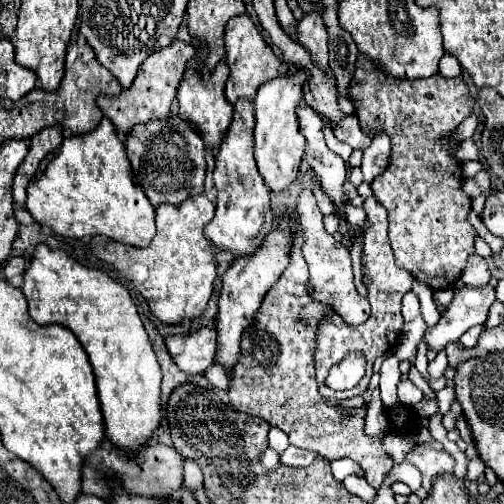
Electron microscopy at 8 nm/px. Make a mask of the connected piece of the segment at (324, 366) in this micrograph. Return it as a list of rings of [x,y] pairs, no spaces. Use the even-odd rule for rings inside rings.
[[[375,200],[375,228],[371,224],[371,236],[365,236],[365,260],[367,260],[367,272],[371,276],[371,282],[367,286],[369,294],[367,294],[367,300],[371,304],[371,316],[365,324],[361,326],[349,326],[345,324],[337,314],[329,314],[327,320],[321,322],[319,326],[319,334],[317,334],[317,352],[315,352],[315,370],[317,370],[317,382],[319,382],[319,392],[321,396],[325,398],[335,398],[335,400],[343,400],[343,398],[353,398],[355,394],[361,394],[369,380],[371,380],[371,374],[373,374],[373,358],[381,356],[383,352],[391,350],[397,340],[399,340],[399,334],[401,334],[401,328],[403,328],[403,316],[401,316],[401,300],[403,296],[411,290],[411,282],[413,278],[409,276],[409,272],[405,270],[399,270],[395,266],[395,260],[393,260],[393,250],[389,246],[389,236],[387,236],[387,226],[389,226],[389,220],[387,220],[387,210]],[[355,350],[361,350],[365,354],[365,360],[367,360],[367,374],[361,378],[361,382],[351,388],[351,390],[345,390],[345,392],[333,392],[331,388],[327,388],[325,384],[325,378],[329,374],[329,368],[333,364],[339,364],[347,352],[355,352]]]

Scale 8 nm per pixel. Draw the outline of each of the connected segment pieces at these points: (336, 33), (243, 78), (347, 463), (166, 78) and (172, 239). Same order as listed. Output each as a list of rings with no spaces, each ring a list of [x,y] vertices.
[[[325,8],[321,10],[321,18],[325,22],[325,28],[329,32],[329,66],[333,76],[337,78],[337,88],[343,96],[349,96],[349,82],[355,72],[355,60],[357,60],[357,44],[353,42],[351,34],[345,32],[339,26],[337,10]]]
[[[243,14],[243,16],[235,16],[233,20],[227,22],[225,28],[225,64],[229,66],[229,78],[227,78],[227,86],[225,86],[225,98],[229,100],[229,104],[235,104],[239,98],[255,98],[255,92],[261,84],[265,84],[267,80],[273,80],[277,76],[285,76],[289,72],[287,64],[281,62],[273,50],[265,44],[263,36],[259,34],[255,22]]]
[[[333,460],[331,470],[333,470],[333,476],[337,480],[345,480],[351,474],[363,478],[363,468],[359,468],[359,464],[353,462],[353,460]]]
[[[175,40],[169,48],[163,48],[161,52],[153,52],[145,64],[141,64],[139,74],[129,90],[123,90],[121,96],[99,96],[97,106],[103,110],[103,114],[113,122],[117,132],[131,134],[135,124],[147,124],[149,120],[165,120],[171,112],[175,92],[179,88],[179,82],[183,78],[183,72],[187,68],[187,62],[197,54],[197,50],[191,44],[183,44]]]
[[[205,194],[185,200],[181,206],[163,204],[156,208],[157,234],[149,248],[133,248],[117,244],[105,236],[91,240],[91,252],[103,262],[109,262],[125,280],[131,280],[147,300],[153,316],[163,324],[181,324],[183,318],[199,318],[209,302],[215,282],[213,246],[203,236],[203,228],[215,216],[215,206]]]

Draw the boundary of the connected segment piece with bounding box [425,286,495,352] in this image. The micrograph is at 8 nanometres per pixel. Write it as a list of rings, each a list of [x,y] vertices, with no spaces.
[[[463,286],[453,290],[453,300],[447,312],[443,312],[439,322],[425,332],[427,348],[439,352],[449,342],[459,342],[471,326],[485,324],[485,316],[493,302],[495,290],[491,286]]]

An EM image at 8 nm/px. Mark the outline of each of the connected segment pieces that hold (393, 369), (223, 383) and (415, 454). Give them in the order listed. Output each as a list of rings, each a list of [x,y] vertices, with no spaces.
[[[391,354],[381,364],[381,370],[379,370],[379,374],[381,374],[381,384],[379,384],[379,388],[381,388],[381,400],[383,400],[383,404],[385,404],[387,410],[389,408],[397,408],[401,404],[399,398],[397,398],[397,384],[401,380],[399,364],[401,362]]]
[[[213,364],[213,366],[205,372],[205,378],[207,378],[209,384],[215,386],[215,388],[227,390],[227,386],[229,386],[229,376],[227,376],[227,372],[225,372],[225,368],[223,368],[221,364]]]
[[[417,444],[413,450],[409,450],[405,454],[405,460],[419,468],[419,472],[423,474],[423,488],[425,490],[431,488],[433,476],[453,472],[453,464],[455,464],[453,458],[445,450],[435,450],[425,444]]]

